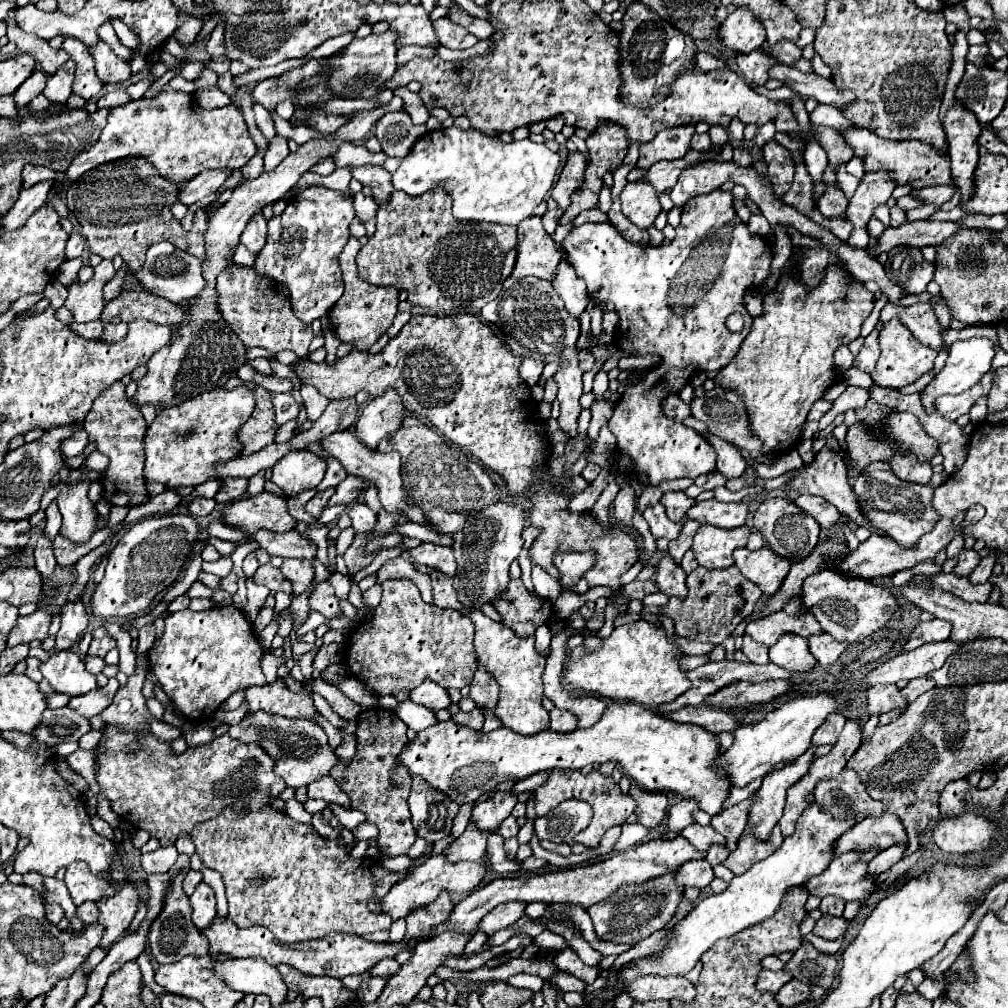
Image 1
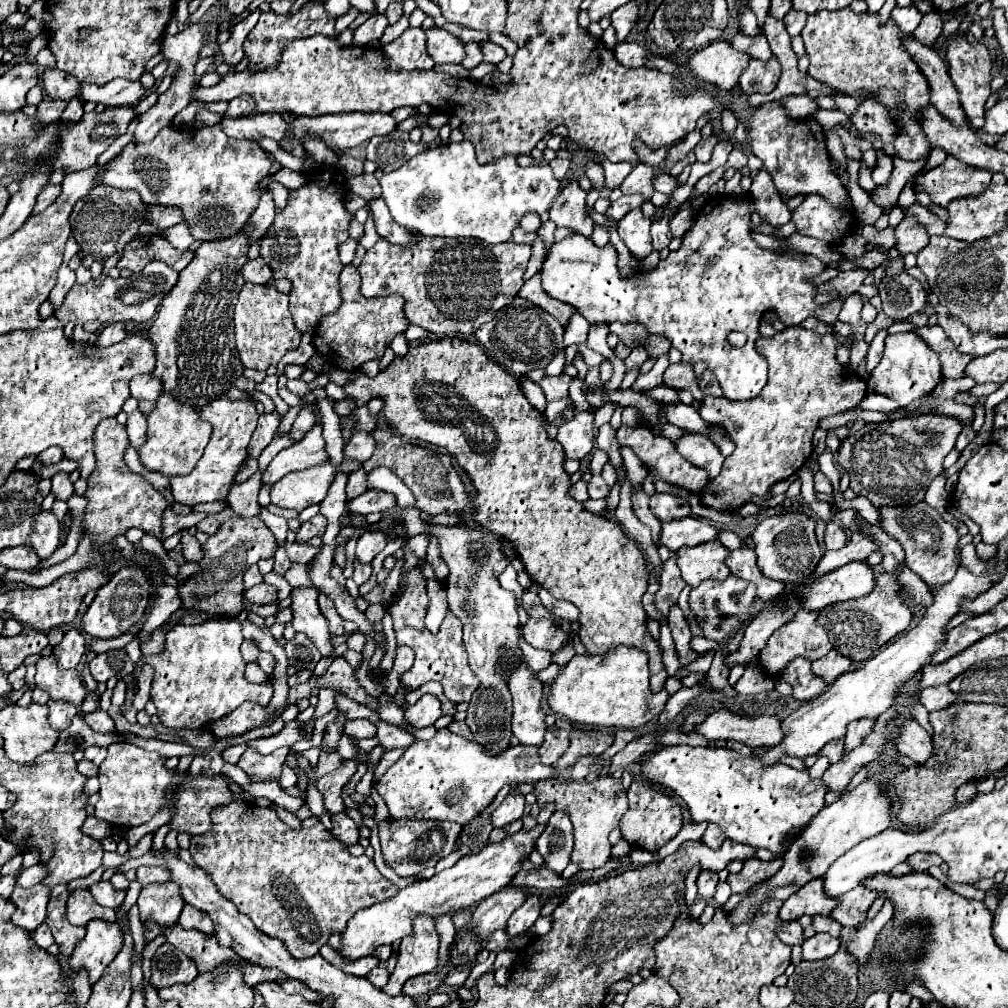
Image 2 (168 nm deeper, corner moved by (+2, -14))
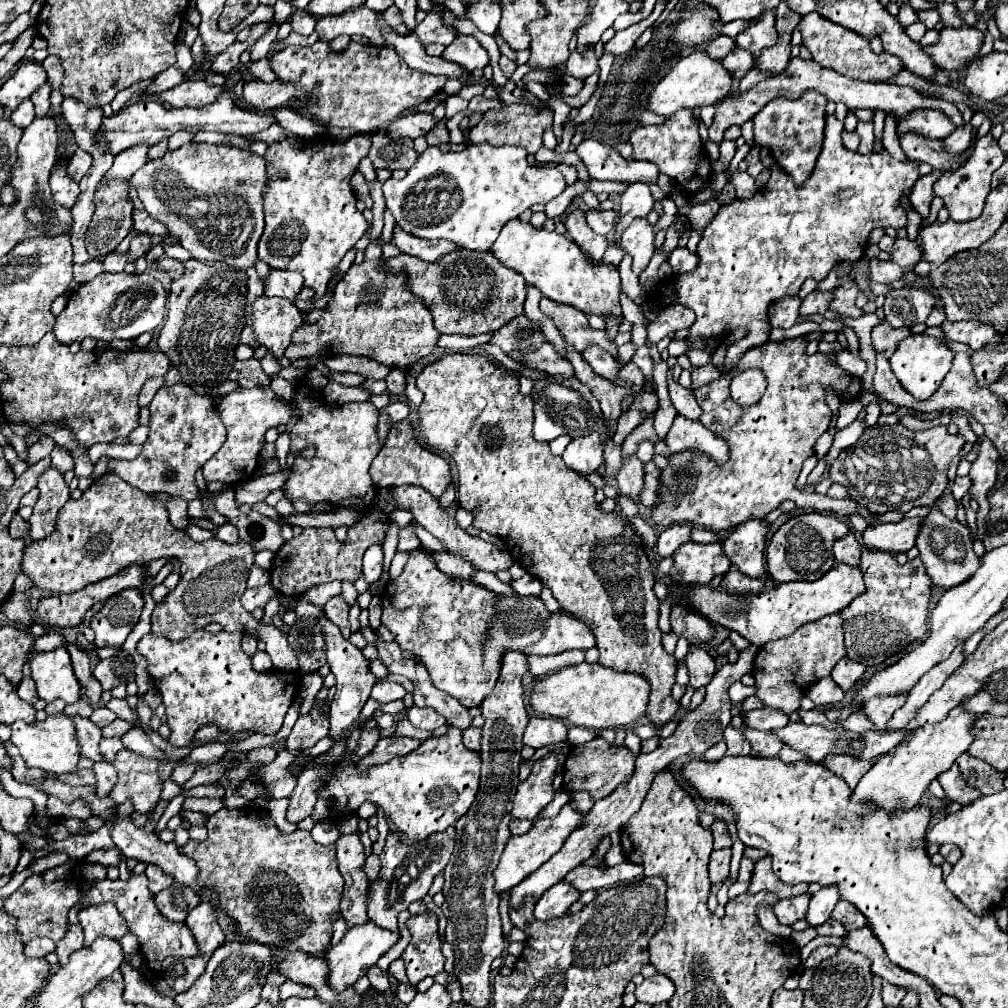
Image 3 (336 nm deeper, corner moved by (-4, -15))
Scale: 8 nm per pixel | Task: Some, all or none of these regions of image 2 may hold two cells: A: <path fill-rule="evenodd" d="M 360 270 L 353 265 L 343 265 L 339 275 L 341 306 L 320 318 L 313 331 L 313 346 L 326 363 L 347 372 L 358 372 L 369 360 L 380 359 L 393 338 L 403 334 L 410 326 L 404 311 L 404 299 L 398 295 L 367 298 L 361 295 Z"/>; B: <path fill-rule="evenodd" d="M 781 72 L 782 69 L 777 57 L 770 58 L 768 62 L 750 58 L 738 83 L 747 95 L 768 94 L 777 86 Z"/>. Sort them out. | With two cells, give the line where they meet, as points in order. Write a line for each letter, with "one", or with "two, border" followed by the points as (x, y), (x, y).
A: one
B: one

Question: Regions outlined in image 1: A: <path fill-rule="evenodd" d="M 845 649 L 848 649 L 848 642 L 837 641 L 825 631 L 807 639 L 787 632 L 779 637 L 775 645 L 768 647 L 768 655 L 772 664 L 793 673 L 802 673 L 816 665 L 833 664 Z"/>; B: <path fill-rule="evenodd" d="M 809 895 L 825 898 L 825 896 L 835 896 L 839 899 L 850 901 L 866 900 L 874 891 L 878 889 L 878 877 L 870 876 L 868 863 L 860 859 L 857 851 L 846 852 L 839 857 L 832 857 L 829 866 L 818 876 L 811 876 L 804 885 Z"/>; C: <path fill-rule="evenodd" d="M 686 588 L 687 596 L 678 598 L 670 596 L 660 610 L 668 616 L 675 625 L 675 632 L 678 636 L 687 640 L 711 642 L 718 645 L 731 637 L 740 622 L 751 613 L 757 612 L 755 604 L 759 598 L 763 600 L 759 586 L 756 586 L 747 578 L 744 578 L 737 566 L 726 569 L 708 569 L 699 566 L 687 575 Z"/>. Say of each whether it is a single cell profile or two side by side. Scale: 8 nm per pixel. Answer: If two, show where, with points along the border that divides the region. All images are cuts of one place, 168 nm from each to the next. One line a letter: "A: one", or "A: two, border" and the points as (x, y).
A: two, border (807, 639), (808, 649), (818, 664)
B: one
C: one

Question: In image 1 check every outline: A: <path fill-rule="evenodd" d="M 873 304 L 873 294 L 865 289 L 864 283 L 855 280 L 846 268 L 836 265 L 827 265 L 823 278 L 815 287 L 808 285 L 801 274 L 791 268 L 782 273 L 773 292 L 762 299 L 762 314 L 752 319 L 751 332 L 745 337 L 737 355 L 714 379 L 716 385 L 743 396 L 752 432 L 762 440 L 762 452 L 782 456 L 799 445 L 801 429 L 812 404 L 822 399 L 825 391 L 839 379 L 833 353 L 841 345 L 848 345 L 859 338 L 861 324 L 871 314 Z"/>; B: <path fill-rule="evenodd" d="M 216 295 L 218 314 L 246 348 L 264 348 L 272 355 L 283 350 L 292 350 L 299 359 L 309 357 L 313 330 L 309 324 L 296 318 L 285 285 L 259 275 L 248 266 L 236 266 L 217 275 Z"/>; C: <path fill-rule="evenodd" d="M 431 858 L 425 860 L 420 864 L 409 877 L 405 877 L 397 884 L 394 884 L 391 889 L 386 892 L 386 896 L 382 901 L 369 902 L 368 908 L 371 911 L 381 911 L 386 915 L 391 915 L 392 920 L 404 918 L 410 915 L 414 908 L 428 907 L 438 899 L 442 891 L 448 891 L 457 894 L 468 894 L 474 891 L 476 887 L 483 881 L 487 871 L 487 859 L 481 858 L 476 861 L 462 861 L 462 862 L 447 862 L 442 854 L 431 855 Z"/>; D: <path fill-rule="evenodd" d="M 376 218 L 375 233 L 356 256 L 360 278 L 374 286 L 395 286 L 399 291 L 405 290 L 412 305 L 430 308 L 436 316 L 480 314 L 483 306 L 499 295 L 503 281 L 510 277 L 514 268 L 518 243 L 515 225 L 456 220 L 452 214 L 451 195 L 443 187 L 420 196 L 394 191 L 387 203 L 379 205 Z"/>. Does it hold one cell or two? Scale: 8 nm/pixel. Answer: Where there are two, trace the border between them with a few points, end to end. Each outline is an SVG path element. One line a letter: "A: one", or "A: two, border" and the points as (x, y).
A: one
B: one
C: one
D: one

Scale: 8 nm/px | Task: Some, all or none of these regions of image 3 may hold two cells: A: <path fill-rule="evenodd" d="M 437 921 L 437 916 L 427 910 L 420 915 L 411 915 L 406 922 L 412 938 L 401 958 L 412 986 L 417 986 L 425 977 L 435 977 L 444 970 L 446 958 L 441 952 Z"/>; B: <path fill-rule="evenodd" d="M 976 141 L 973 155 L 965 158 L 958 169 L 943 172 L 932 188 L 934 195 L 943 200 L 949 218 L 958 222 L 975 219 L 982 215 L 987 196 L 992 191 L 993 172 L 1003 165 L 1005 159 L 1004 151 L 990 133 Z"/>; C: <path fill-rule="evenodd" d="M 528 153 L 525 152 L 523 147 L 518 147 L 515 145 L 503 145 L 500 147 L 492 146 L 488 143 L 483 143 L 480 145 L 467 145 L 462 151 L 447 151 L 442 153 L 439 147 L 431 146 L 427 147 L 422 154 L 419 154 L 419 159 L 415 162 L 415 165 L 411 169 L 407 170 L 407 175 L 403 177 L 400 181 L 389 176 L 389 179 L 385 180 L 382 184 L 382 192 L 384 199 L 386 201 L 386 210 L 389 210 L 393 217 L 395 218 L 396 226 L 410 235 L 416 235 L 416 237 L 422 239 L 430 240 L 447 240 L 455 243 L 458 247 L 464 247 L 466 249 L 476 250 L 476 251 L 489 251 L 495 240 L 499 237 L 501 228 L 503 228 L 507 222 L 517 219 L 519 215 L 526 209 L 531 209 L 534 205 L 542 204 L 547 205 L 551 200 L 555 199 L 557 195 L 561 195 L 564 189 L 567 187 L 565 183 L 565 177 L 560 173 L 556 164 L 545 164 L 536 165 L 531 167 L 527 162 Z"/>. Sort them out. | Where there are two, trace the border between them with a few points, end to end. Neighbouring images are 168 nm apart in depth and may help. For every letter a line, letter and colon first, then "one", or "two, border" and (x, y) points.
A: one
B: one
C: one

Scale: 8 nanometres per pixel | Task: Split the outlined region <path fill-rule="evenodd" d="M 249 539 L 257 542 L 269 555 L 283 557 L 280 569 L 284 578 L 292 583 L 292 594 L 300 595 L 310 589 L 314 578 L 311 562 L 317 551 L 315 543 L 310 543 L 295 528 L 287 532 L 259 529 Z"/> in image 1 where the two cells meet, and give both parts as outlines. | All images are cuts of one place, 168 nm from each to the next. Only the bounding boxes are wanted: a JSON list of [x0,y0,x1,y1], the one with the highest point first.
[[249,528,316,560],[281,558,314,595]]

